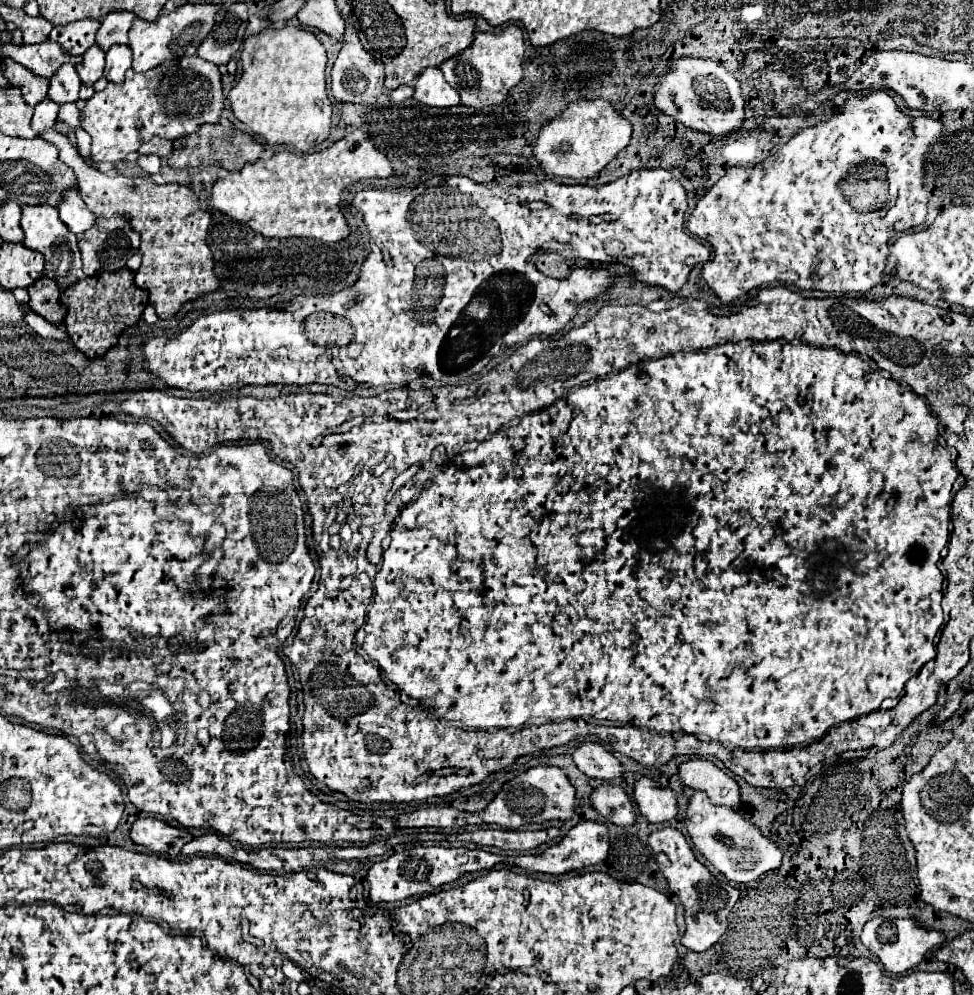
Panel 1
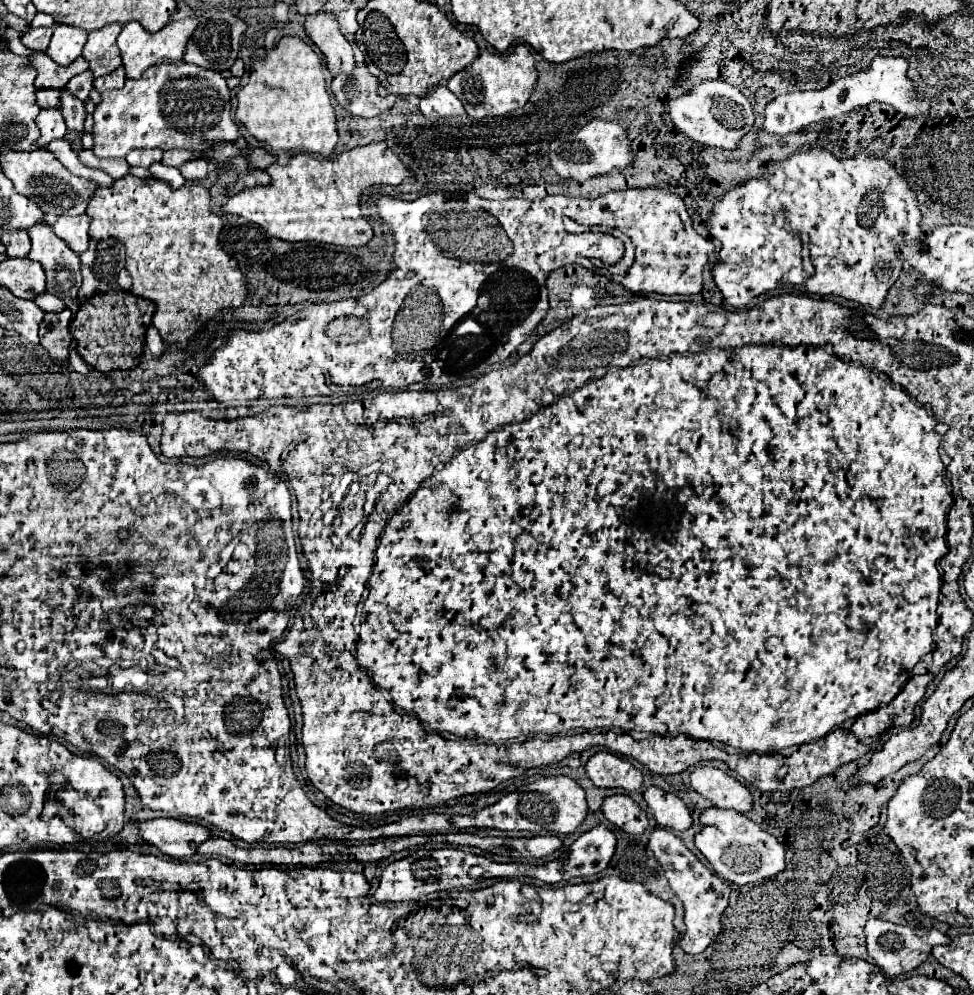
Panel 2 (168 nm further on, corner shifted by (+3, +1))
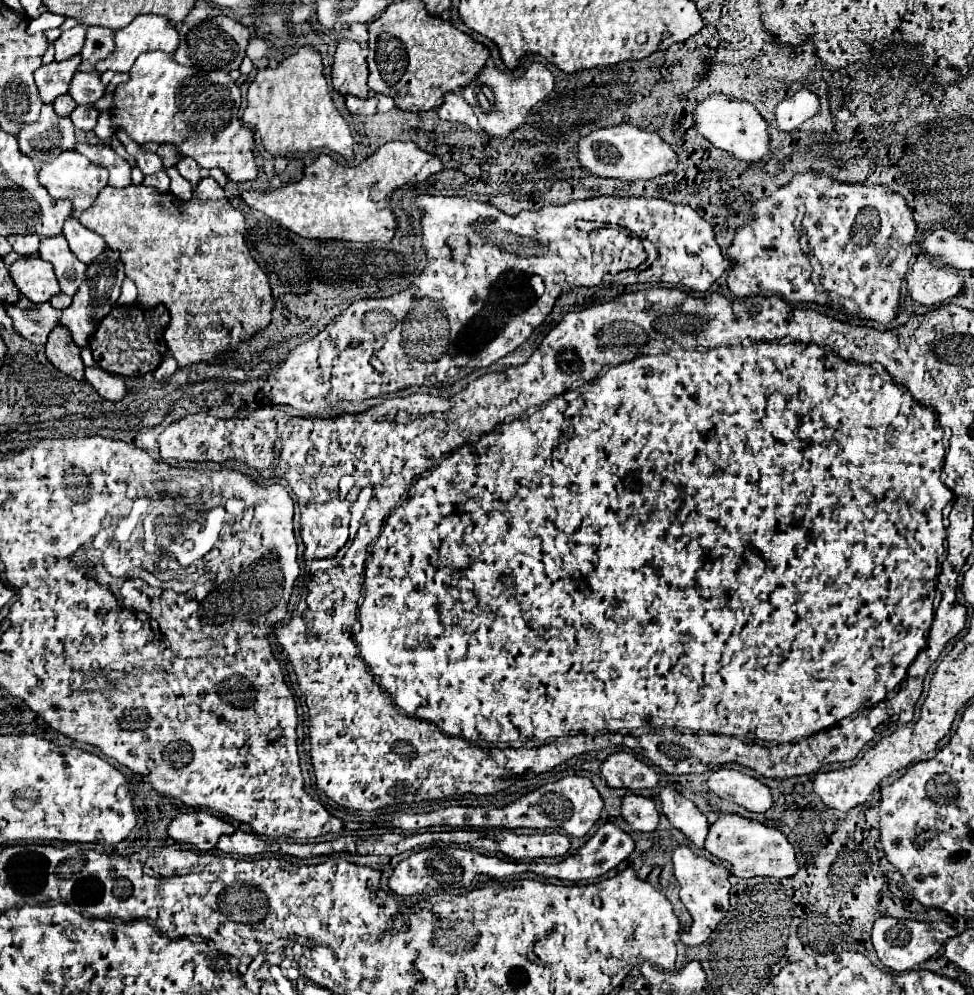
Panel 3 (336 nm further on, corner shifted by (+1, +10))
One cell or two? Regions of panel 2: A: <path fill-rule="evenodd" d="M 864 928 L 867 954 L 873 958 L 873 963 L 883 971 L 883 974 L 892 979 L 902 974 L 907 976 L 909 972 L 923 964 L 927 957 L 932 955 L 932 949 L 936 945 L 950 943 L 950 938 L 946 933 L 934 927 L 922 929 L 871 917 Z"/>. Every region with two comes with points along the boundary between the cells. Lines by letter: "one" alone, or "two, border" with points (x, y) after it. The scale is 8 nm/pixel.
A: one

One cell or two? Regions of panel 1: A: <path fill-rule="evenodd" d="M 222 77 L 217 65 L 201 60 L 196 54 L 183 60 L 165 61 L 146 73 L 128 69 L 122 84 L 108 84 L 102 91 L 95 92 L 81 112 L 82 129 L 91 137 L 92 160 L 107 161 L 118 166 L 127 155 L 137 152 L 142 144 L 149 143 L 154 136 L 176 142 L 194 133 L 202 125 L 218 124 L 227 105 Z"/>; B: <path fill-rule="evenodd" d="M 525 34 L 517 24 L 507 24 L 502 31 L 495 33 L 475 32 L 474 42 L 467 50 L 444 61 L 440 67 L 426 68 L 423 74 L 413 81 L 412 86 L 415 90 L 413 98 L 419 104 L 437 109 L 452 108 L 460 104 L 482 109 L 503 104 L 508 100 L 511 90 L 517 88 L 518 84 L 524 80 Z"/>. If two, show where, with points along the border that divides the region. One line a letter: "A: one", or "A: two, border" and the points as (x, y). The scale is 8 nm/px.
A: one
B: two, border (439, 67), (445, 80), (459, 95), (461, 103)

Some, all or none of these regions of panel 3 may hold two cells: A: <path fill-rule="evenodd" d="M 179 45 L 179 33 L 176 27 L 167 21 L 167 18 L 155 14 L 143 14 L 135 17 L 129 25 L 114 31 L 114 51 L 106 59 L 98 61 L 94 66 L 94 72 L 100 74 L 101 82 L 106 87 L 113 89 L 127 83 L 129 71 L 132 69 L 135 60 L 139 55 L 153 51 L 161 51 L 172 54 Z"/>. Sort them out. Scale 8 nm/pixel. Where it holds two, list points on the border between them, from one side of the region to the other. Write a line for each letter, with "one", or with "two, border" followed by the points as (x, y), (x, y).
A: two, border (100, 74), (107, 70), (115, 70), (127, 74)

